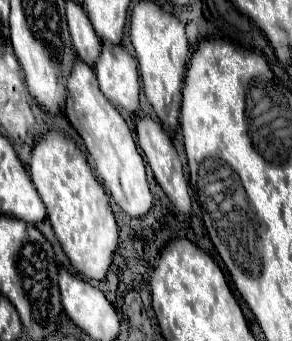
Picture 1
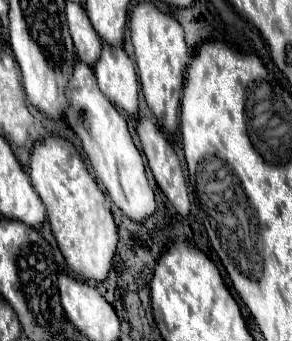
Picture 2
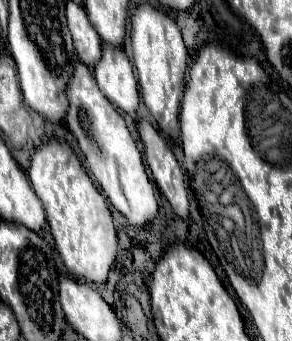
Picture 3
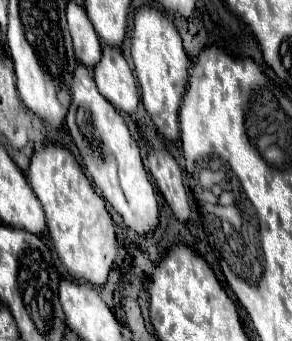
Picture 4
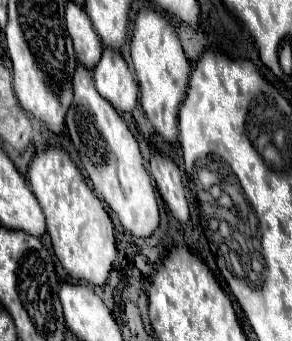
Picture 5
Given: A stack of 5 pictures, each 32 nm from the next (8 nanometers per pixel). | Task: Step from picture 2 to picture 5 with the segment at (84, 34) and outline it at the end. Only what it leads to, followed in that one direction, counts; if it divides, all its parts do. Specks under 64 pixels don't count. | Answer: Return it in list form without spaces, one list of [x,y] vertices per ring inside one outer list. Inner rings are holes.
[[[68,2],[66,24],[68,24],[68,34],[72,36],[72,42],[74,42],[76,58],[88,70],[92,70],[96,66],[96,60],[100,60],[102,44],[100,44],[100,38],[96,36],[94,28],[92,28],[92,22],[88,20],[88,14],[84,12],[84,8]]]

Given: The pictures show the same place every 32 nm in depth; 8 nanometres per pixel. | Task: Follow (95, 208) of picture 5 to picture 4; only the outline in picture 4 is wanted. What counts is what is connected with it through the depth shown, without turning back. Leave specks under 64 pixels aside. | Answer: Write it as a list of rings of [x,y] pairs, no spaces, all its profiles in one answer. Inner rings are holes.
[[[46,146],[34,152],[28,168],[28,182],[44,208],[54,250],[68,274],[102,286],[118,254],[114,222],[106,210],[106,202],[94,192],[72,152],[64,146]]]

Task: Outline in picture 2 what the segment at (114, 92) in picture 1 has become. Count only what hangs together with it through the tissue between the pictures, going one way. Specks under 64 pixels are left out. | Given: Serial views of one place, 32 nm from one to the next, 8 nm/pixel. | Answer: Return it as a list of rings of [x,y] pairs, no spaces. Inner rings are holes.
[[[102,44],[102,56],[94,66],[94,74],[102,94],[120,110],[134,114],[138,110],[138,78],[136,64],[122,46]]]

